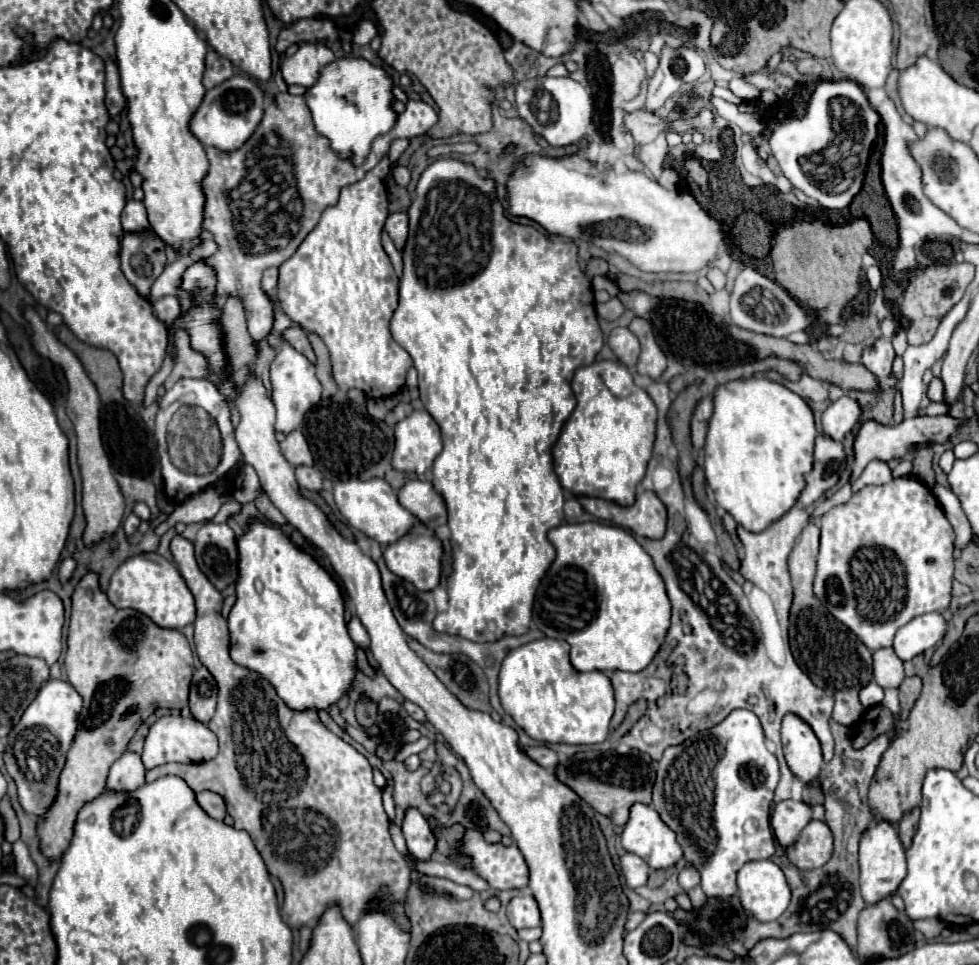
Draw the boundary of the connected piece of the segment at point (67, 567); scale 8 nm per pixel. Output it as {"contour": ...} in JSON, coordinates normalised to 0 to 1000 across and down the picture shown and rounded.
{"contour":[[[66,578],[62,580],[59,585],[58,592],[62,603],[67,603],[74,596],[78,589],[78,581],[73,578]]]}

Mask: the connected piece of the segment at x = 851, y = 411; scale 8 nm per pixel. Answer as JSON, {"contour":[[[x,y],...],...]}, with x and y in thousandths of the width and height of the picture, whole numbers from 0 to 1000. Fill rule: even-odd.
{"contour":[[[862,410],[850,417],[840,429],[840,446],[854,458],[860,458],[862,452],[872,444],[876,437],[876,417],[870,410]]]}

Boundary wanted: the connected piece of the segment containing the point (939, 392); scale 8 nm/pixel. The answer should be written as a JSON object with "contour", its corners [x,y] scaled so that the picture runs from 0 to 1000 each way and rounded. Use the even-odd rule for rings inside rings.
{"contour":[[[952,392],[950,400],[948,400],[948,412],[954,417],[960,417],[964,412],[964,398],[960,392]]]}

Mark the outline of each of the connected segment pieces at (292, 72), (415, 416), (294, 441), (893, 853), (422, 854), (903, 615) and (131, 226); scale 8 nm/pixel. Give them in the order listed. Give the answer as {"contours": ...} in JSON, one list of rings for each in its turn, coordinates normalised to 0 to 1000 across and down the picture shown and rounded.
{"contours":[[[[329,44],[325,46],[308,46],[300,58],[290,60],[288,64],[288,81],[294,89],[311,89],[317,91],[321,87],[321,79],[325,79],[325,70],[329,66],[337,66],[341,56]]],[[[423,425],[402,441],[404,462],[400,483],[411,489],[433,491],[451,468],[449,444],[435,425]]],[[[300,446],[292,452],[292,456],[286,460],[288,464],[288,470],[290,475],[298,481],[298,483],[319,483],[321,477],[319,477],[319,470],[317,470],[317,464],[315,464],[315,458],[313,454],[308,452],[306,446]]],[[[897,850],[891,858],[887,858],[878,870],[878,922],[880,931],[887,939],[897,937],[913,926],[917,926],[917,918],[925,908],[925,887],[923,877],[917,868],[917,860],[905,852]]],[[[425,837],[415,839],[411,862],[415,868],[417,881],[425,891],[439,891],[441,889],[441,885],[445,883],[445,868],[439,860],[437,850]]],[[[921,493],[921,495],[911,495],[907,502],[899,504],[885,504],[876,510],[870,512],[870,516],[864,522],[852,524],[838,537],[838,572],[836,572],[836,589],[834,589],[834,601],[831,601],[831,616],[838,624],[844,624],[846,634],[864,647],[889,674],[905,672],[911,669],[913,657],[917,651],[927,647],[932,640],[942,638],[946,634],[964,634],[970,628],[972,622],[972,595],[974,595],[974,549],[970,541],[964,535],[964,528],[954,514],[954,510],[940,497],[932,493]]],[[[131,207],[129,216],[125,220],[125,234],[127,234],[127,240],[135,240],[135,242],[153,240],[155,245],[159,245],[155,240],[155,236],[153,236],[153,230],[151,230],[151,224],[149,224],[149,216],[141,207]]]]}

